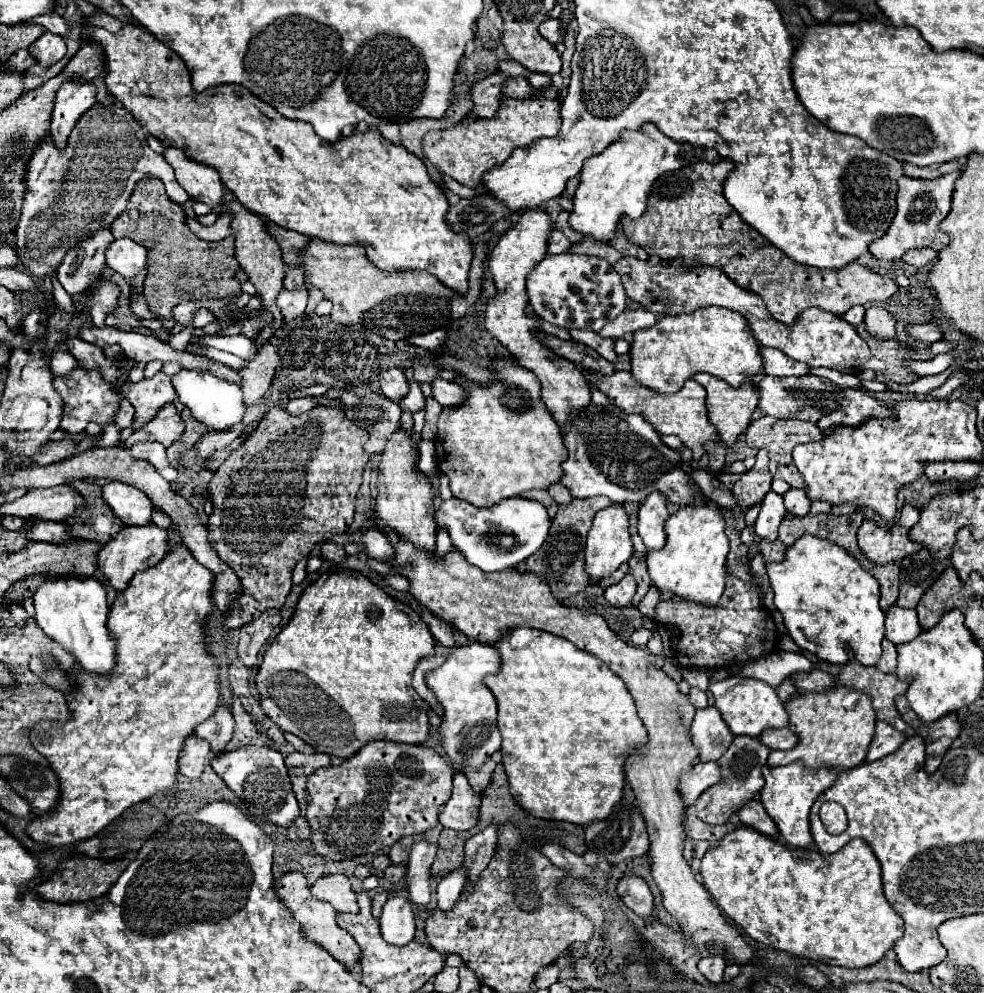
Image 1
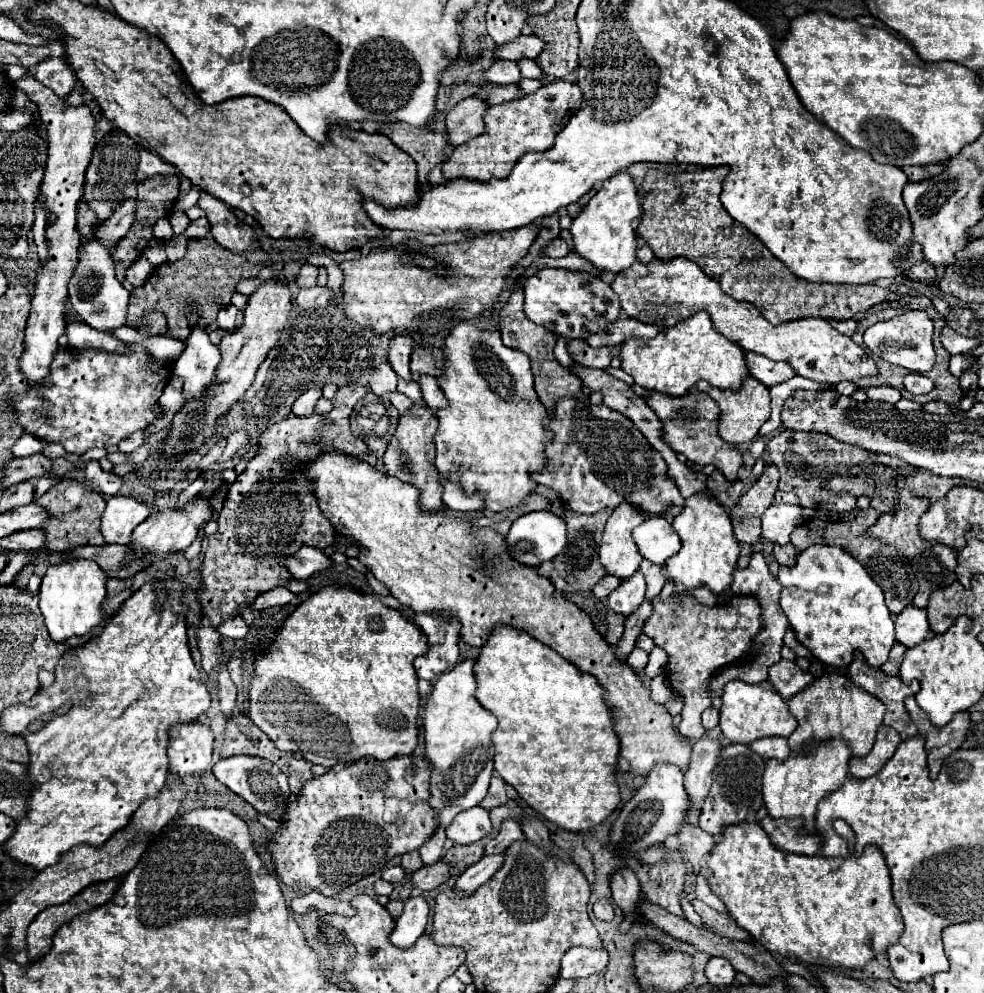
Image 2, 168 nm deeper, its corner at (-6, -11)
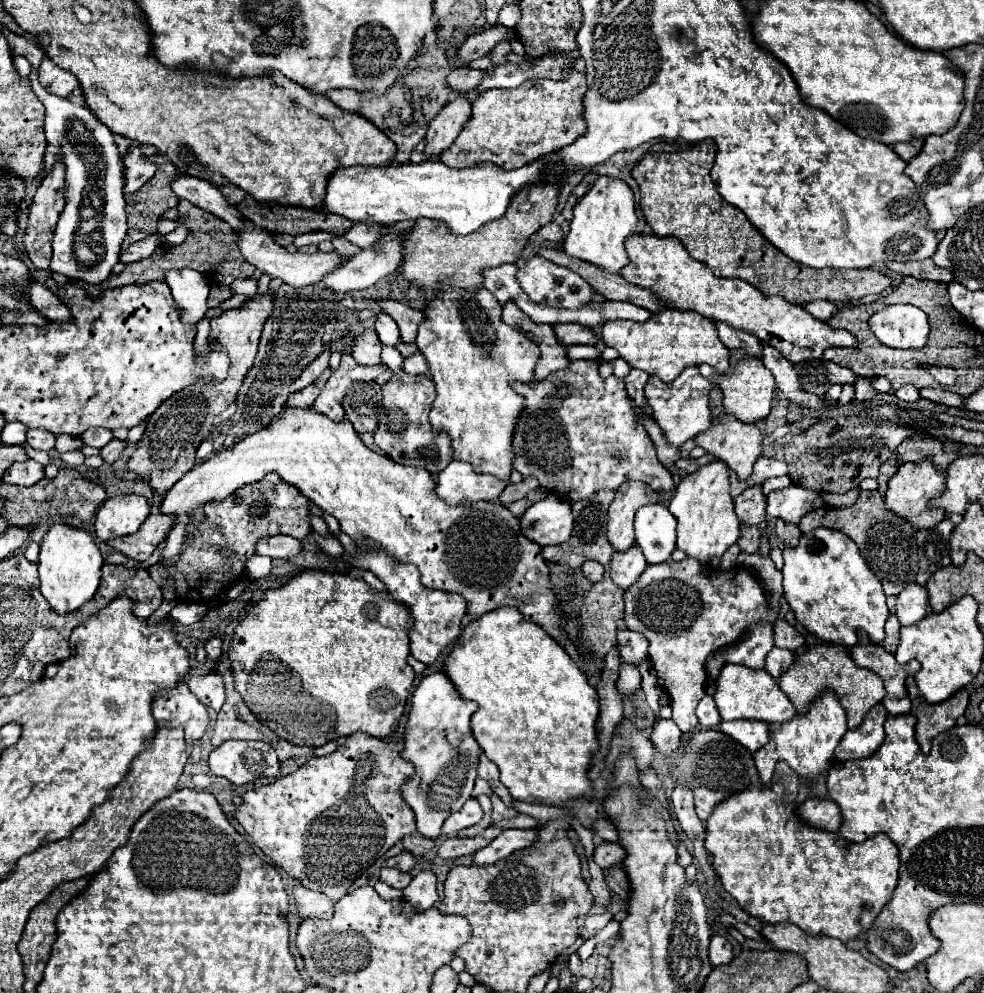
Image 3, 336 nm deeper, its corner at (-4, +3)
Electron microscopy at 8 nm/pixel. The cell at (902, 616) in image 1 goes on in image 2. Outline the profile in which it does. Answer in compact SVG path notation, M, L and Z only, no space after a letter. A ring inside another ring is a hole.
M908 606L904 608L896 620L896 640L908 648L920 644L922 640L926 640L928 634L928 620L926 620L926 610Z

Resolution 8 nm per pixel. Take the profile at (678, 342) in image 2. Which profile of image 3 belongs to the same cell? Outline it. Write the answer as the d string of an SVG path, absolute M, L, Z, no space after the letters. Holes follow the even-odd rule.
M666 308L658 314L652 314L646 322L608 320L602 326L602 342L614 348L620 358L630 364L630 368L640 368L666 382L674 380L688 366L710 364L718 372L726 372L728 368L728 350L718 340L714 322L692 310L684 312Z

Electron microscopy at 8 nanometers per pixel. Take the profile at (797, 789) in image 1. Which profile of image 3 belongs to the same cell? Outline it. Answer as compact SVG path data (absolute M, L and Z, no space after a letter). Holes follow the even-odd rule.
M832 690L822 692L810 704L806 714L796 714L792 720L782 722L782 724L770 724L770 740L764 744L764 748L760 748L754 754L754 764L758 768L762 782L770 784L774 766L778 760L786 760L790 764L790 768L796 770L796 774L802 780L806 780L806 782L816 780L822 772L828 772L832 756L834 756L834 748L838 746L838 742L842 740L846 730L848 730L846 712L844 712L838 696Z

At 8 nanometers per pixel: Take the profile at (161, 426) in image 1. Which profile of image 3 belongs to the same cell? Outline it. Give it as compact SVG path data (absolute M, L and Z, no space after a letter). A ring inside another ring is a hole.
M110 440L110 442L100 450L100 456L102 456L102 460L104 460L106 464L112 464L112 462L116 462L116 460L120 458L120 454L122 454L124 448L126 448L126 444L124 444L122 440Z

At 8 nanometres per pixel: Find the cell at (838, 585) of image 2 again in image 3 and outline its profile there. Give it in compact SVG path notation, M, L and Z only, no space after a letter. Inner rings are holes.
M818 528L814 532L802 534L798 546L784 548L782 576L784 576L784 596L790 608L794 610L796 620L820 640L850 648L854 646L854 632L858 628L866 630L866 634L870 636L870 640L874 640L874 644L880 644L884 640L884 622L890 614L886 606L886 594L882 590L882 584L876 580L876 576L860 556L858 546L846 534L828 528Z

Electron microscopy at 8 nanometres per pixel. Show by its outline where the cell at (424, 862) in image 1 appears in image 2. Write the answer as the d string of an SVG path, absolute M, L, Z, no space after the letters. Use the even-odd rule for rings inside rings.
M464 660L452 670L440 674L428 694L424 708L424 740L426 758L434 764L430 778L430 806L440 814L440 828L436 834L420 848L420 858L424 866L432 866L442 858L444 828L454 820L454 816L466 808L478 806L486 794L494 772L494 744L492 732L498 728L498 720L492 712L484 710L476 700L476 660Z

